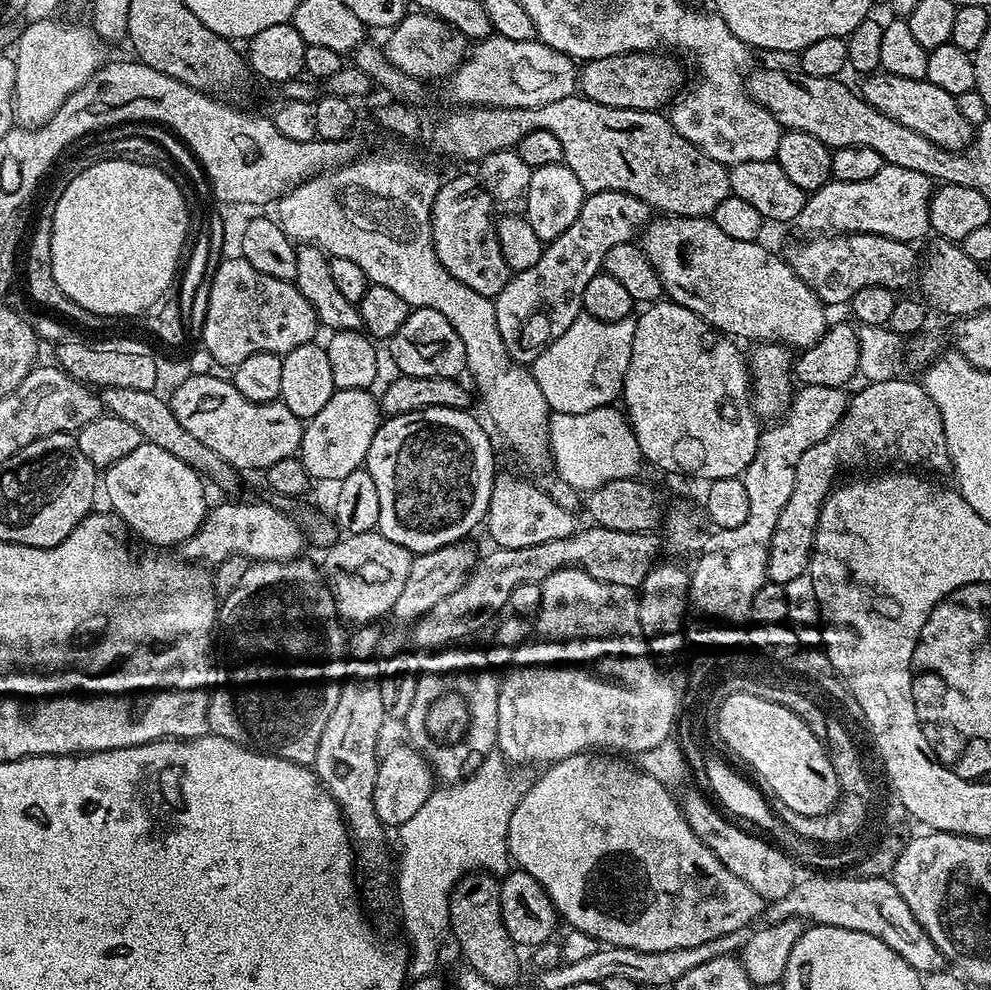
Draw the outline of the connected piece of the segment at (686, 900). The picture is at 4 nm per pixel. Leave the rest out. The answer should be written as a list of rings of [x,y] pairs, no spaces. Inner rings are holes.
[[[595,751],[579,752],[570,758],[562,758],[557,764],[547,765],[547,767],[541,771],[544,773],[542,773],[532,785],[529,783],[527,787],[525,787],[524,797],[520,799],[518,806],[514,806],[514,815],[510,817],[510,830],[508,831],[508,855],[511,863],[515,865],[519,871],[530,874],[530,878],[534,878],[534,882],[538,882],[544,887],[546,894],[550,898],[550,902],[556,908],[557,917],[559,917],[563,923],[565,920],[565,925],[567,925],[568,928],[582,930],[582,934],[593,936],[601,945],[648,952],[682,950],[686,947],[699,946],[704,942],[710,941],[710,939],[721,938],[723,935],[730,934],[731,931],[738,930],[739,928],[747,928],[752,924],[751,920],[759,921],[764,915],[766,902],[750,886],[746,886],[746,882],[742,882],[742,878],[738,878],[738,874],[730,874],[730,870],[726,870],[726,866],[722,866],[722,862],[719,858],[701,842],[698,838],[698,834],[694,834],[694,830],[690,830],[690,826],[686,822],[683,809],[678,803],[677,797],[675,800],[675,798],[672,797],[675,795],[661,782],[658,782],[657,778],[652,778],[650,774],[641,772],[638,767],[633,766],[631,763],[628,765],[626,761],[620,759],[624,758],[617,758],[612,754],[597,754]]]

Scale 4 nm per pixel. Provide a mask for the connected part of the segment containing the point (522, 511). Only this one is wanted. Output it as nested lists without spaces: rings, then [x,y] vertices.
[[[501,471],[497,475],[490,506],[486,517],[486,529],[491,542],[498,548],[521,548],[522,546],[538,546],[538,542],[550,542],[554,538],[566,538],[578,531],[578,524],[572,518],[561,518],[562,513],[556,507],[552,497],[543,487],[530,484],[520,476],[511,476]]]

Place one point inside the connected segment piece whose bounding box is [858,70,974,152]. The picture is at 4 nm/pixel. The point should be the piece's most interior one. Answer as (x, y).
(919, 104)

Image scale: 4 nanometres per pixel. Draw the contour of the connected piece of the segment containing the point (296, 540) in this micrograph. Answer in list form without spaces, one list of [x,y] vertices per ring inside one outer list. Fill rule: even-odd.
[[[220,504],[211,509],[208,515],[204,517],[204,521],[202,522],[202,526],[200,529],[194,533],[189,540],[184,541],[182,545],[182,551],[184,551],[183,559],[188,562],[202,562],[198,560],[205,560],[208,564],[220,564],[223,560],[228,560],[231,556],[245,556],[245,561],[255,562],[257,560],[294,560],[297,559],[301,555],[300,552],[304,548],[304,544],[306,545],[306,532],[303,527],[300,528],[296,525],[296,520],[292,516],[287,516],[286,513],[283,512],[280,508],[275,508],[272,504]]]

